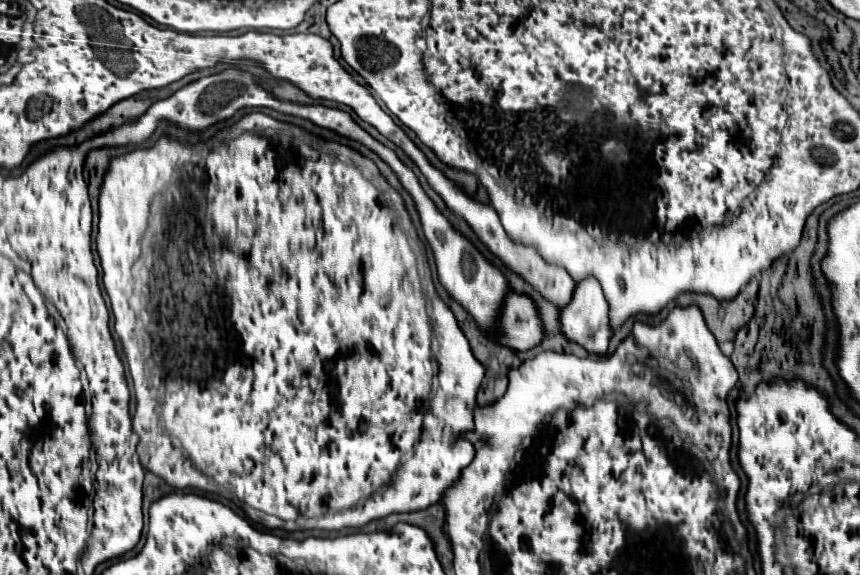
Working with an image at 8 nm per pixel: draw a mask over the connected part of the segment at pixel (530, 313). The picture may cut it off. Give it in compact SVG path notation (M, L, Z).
M511 292L503 306L501 336L497 342L509 346L515 352L525 352L539 346L543 338L545 328L537 304L525 294Z

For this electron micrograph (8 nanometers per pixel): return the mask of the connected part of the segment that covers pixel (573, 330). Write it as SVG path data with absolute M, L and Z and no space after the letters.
M589 276L583 278L573 294L571 304L567 304L565 308L561 308L561 330L563 334L581 344L583 348L587 348L589 352L597 352L597 354L605 354L609 340L611 340L611 320L609 320L609 302L601 290L601 284L597 282L597 278Z

